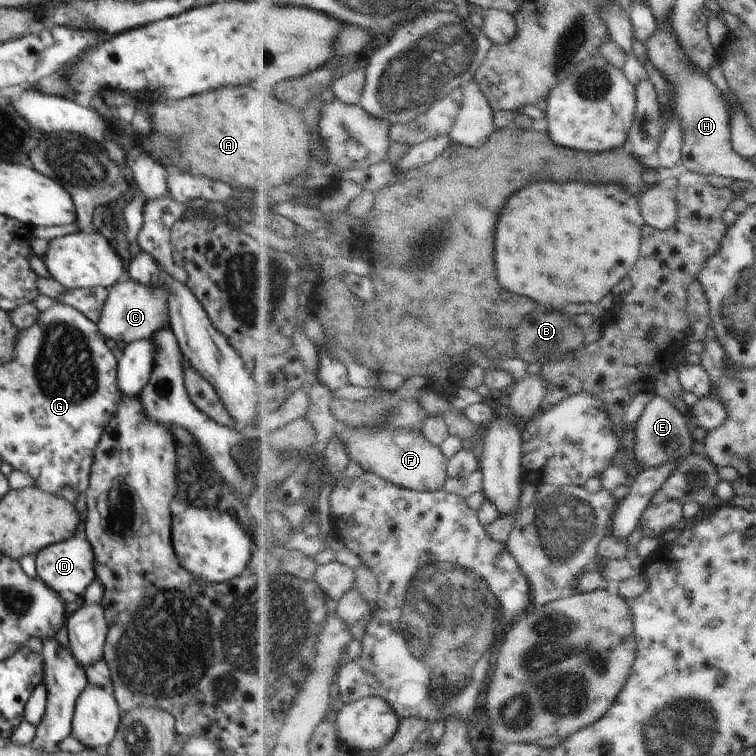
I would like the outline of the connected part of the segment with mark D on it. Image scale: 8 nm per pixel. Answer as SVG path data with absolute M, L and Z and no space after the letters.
M76 534L68 540L42 548L35 555L35 565L33 573L36 573L37 578L63 596L82 597L95 579L93 548L84 535Z

